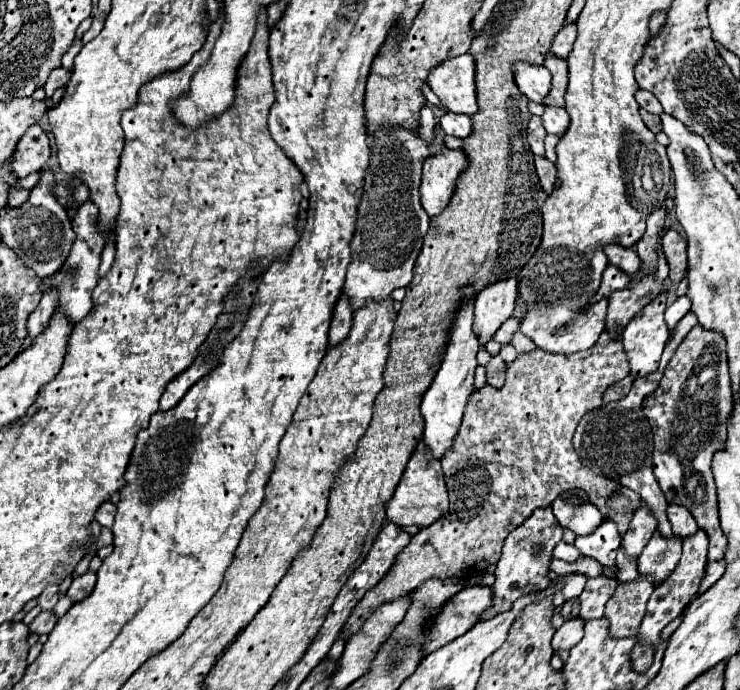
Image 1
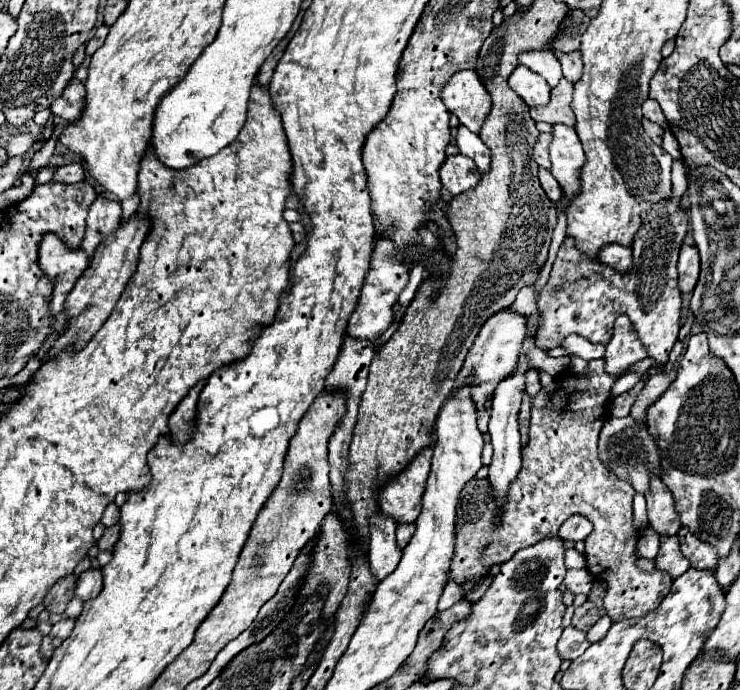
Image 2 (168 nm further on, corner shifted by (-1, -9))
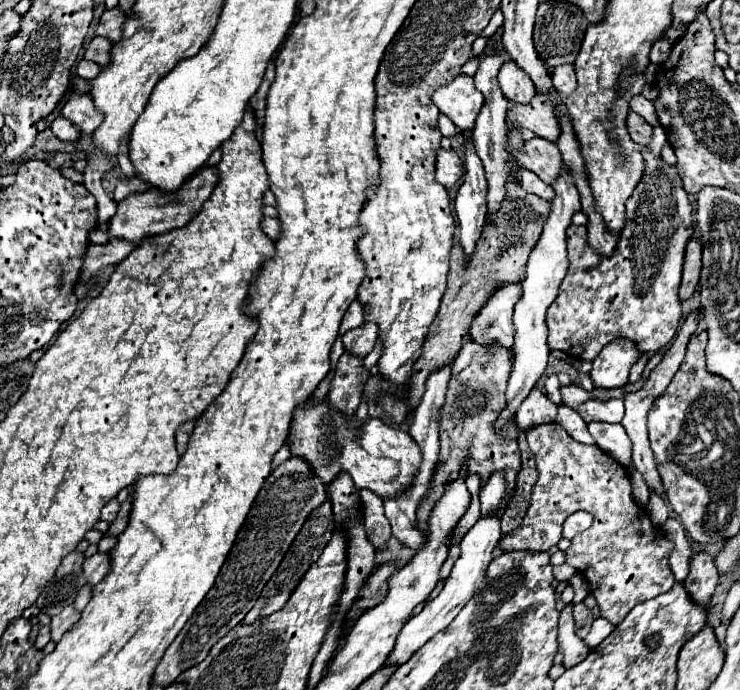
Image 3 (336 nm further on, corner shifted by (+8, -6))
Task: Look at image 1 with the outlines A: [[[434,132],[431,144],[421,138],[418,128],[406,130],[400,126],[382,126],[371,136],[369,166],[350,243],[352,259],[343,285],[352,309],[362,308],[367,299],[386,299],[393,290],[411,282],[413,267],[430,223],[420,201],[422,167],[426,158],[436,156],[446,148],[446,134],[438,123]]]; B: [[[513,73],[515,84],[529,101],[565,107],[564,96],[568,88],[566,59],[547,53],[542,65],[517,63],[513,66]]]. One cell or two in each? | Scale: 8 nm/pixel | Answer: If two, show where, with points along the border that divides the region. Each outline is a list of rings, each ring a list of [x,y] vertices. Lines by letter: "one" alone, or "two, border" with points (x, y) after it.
A: one
B: two, border (542, 64), (551, 75), (551, 87), (542, 102)

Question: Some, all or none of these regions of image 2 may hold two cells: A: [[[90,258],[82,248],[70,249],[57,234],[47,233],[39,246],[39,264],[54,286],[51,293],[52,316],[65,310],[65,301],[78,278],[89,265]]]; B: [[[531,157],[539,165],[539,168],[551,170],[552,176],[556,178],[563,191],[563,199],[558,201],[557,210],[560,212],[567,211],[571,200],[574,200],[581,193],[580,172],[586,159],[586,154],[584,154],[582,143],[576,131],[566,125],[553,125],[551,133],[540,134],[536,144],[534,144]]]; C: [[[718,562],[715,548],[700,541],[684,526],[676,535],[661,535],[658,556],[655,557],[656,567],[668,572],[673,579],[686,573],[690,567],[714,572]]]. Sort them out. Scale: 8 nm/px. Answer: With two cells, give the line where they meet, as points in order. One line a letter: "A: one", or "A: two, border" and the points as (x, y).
A: one
B: two, border (551, 132), (552, 136), (548, 146), (551, 169)
C: two, border (677, 534), (681, 554), (691, 566)

